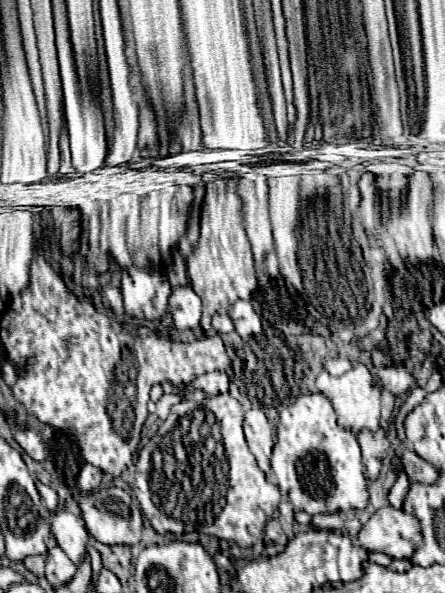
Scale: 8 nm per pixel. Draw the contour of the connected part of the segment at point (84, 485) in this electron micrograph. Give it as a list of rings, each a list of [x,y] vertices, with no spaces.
[[[85,465],[77,477],[77,487],[81,493],[91,493],[101,485],[101,471],[93,465]]]

